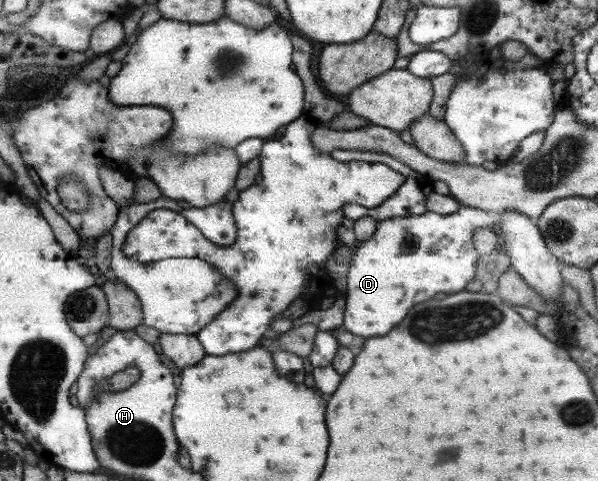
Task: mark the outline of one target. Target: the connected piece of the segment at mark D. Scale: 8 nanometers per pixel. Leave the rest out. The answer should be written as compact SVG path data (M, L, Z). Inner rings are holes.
M460 206L459 210L450 215L443 215L442 213L431 212L428 210L425 214L415 216L405 216L401 218L399 216L387 220L378 221L377 230L375 230L373 236L369 240L363 241L359 247L356 248L347 273L347 294L345 318L343 320L343 327L347 329L352 335L371 338L371 336L385 336L391 328L395 328L401 318L405 318L409 314L409 310L413 308L413 304L419 304L423 300L429 300L433 298L437 292L445 292L445 294L455 294L455 292L461 292L465 290L465 286L475 278L475 272L477 272L477 254L478 250L474 248L473 236L479 229L487 228L493 229L498 232L500 226L502 226L503 216L501 213L487 212L483 209L471 208L468 206Z

